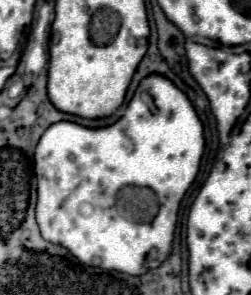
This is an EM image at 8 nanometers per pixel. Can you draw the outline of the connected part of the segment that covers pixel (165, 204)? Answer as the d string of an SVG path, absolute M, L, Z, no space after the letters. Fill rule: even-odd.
M152 74L140 82L140 88L132 102L128 104L124 116L112 126L92 130L76 122L52 124L42 134L34 154L34 170L38 178L36 220L42 236L48 242L66 248L74 258L78 258L86 266L118 270L130 276L140 276L152 268L158 268L172 248L178 206L198 174L202 152L204 152L202 122L198 120L186 94L160 74ZM126 184L144 184L148 186L148 192L144 192L144 188L140 186ZM120 188L122 212L118 208L118 200L114 206L114 194L118 194ZM144 196L148 196L148 220L144 220L144 214L134 214L144 212Z

